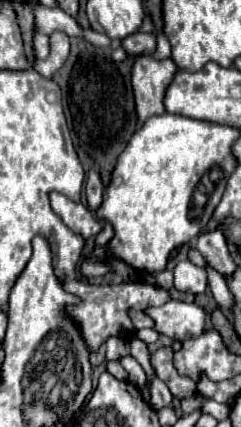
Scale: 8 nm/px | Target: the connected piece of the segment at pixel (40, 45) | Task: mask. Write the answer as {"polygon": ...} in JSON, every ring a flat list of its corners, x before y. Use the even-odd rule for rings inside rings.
{"polygon":[[35,33,33,37,33,49,37,59,45,59,49,55,49,37,43,33]]}

